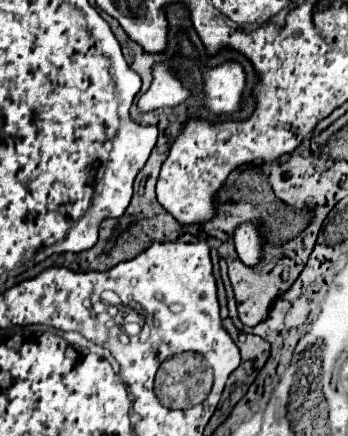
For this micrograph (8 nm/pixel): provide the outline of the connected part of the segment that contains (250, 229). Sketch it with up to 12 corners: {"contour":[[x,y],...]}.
{"contour":[[253,222],[235,228],[239,260],[253,268],[261,262],[261,236]]}

